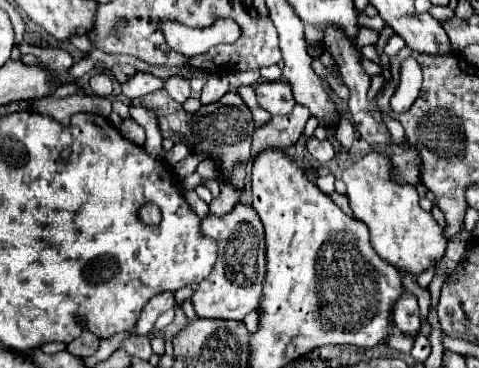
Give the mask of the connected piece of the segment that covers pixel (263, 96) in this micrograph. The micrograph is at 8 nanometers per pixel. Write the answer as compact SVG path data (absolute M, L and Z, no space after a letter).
M262 80L254 86L254 92L256 92L258 104L264 110L268 110L272 116L274 114L288 114L296 104L290 84L282 82L282 80L276 80L276 82Z

